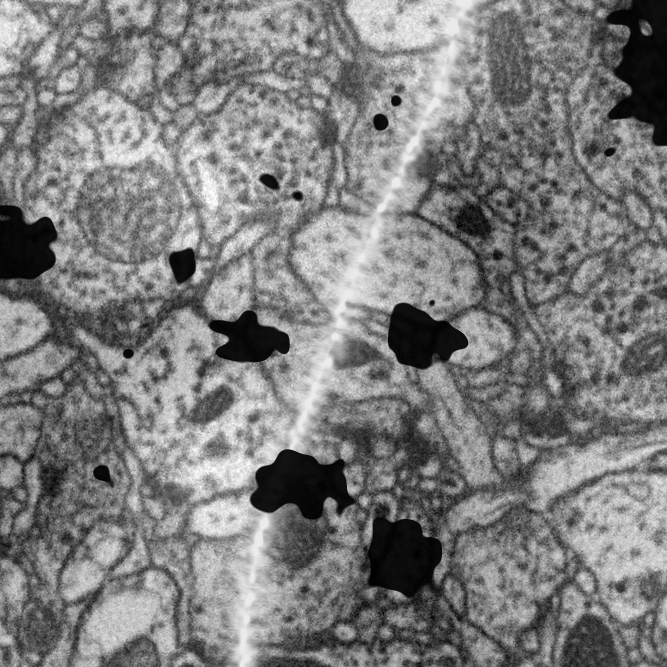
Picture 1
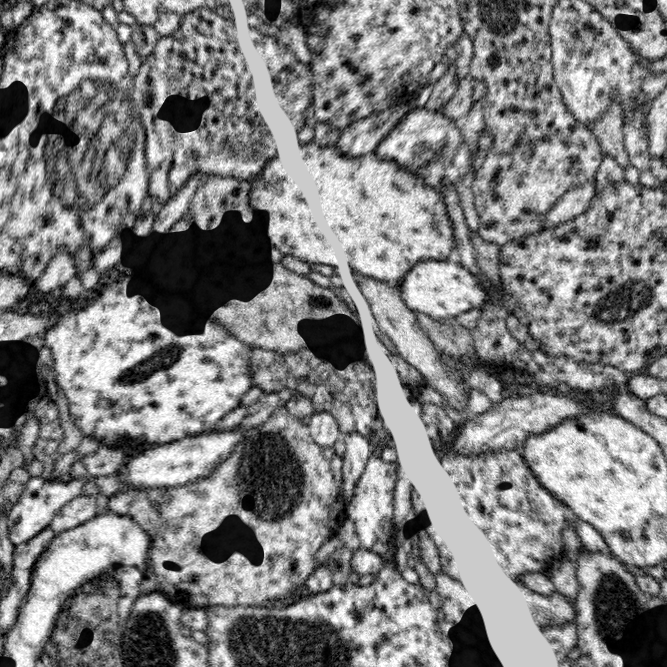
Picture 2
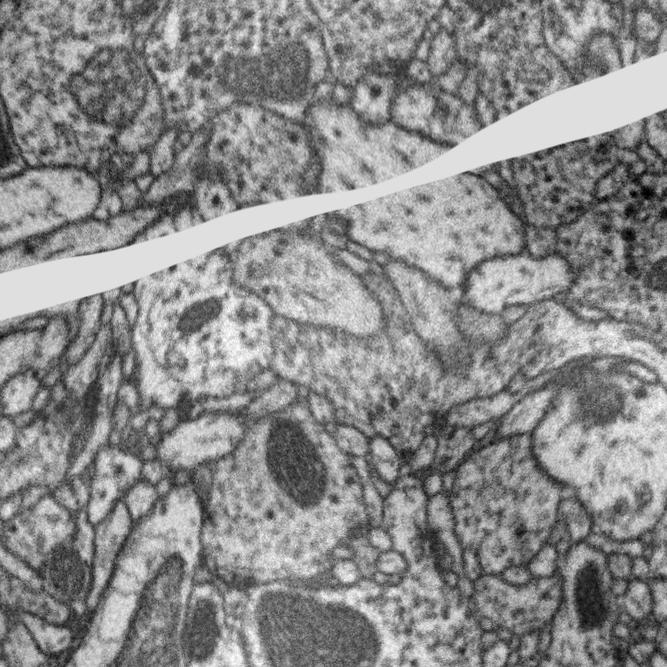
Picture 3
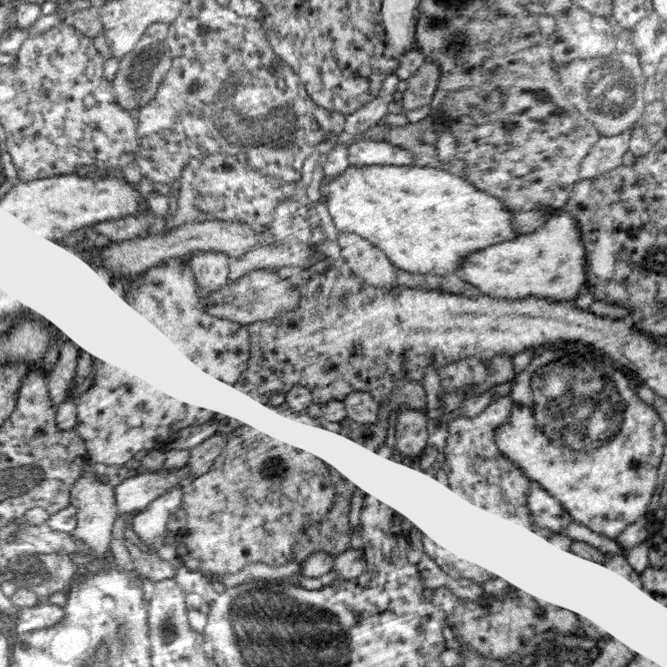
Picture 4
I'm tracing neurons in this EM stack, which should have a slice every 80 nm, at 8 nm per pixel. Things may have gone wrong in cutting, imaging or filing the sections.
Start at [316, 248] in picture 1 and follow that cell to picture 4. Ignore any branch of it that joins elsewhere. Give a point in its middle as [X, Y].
[425, 219]

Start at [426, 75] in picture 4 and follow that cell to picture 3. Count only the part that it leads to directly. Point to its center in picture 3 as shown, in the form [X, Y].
[443, 47]

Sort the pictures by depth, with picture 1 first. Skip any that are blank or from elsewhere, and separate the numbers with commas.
1, 2, 3, 4

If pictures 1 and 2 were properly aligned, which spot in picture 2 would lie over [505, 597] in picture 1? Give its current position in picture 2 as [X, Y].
[509, 540]

